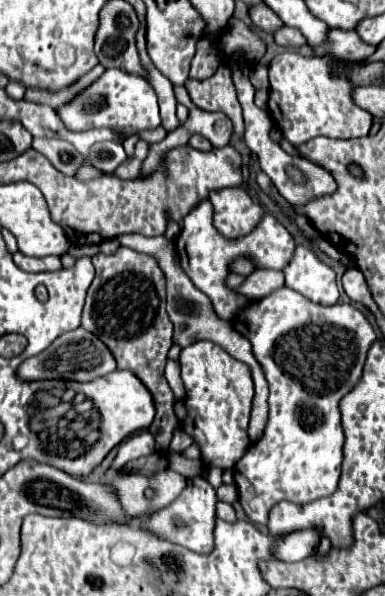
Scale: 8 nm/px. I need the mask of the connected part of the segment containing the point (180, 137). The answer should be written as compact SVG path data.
M185 86L175 88L175 98L177 98L177 102L181 102L183 106L189 108L189 118L183 125L168 133L161 142L151 145L150 152L143 162L141 176L149 174L149 170L153 170L161 162L163 154L177 146L188 144L189 138L193 134L205 136L213 148L223 148L231 140L231 120L225 114L206 112L193 106Z

